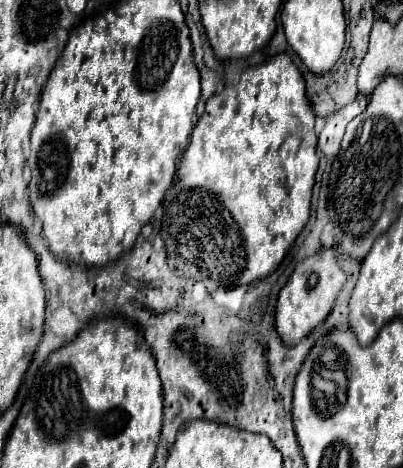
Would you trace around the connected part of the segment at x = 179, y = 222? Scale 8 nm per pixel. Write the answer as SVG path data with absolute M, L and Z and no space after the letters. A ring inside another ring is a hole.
M278 54L258 68L244 70L238 86L214 94L206 102L206 112L200 116L190 146L180 160L176 172L178 180L174 182L172 192L166 192L164 196L160 234L166 242L168 258L188 280L202 282L208 292L266 278L278 268L284 254L308 222L316 170L314 110L306 98L304 78L292 64L290 56ZM220 204L228 212L220 212ZM226 214L232 222L226 222Z

